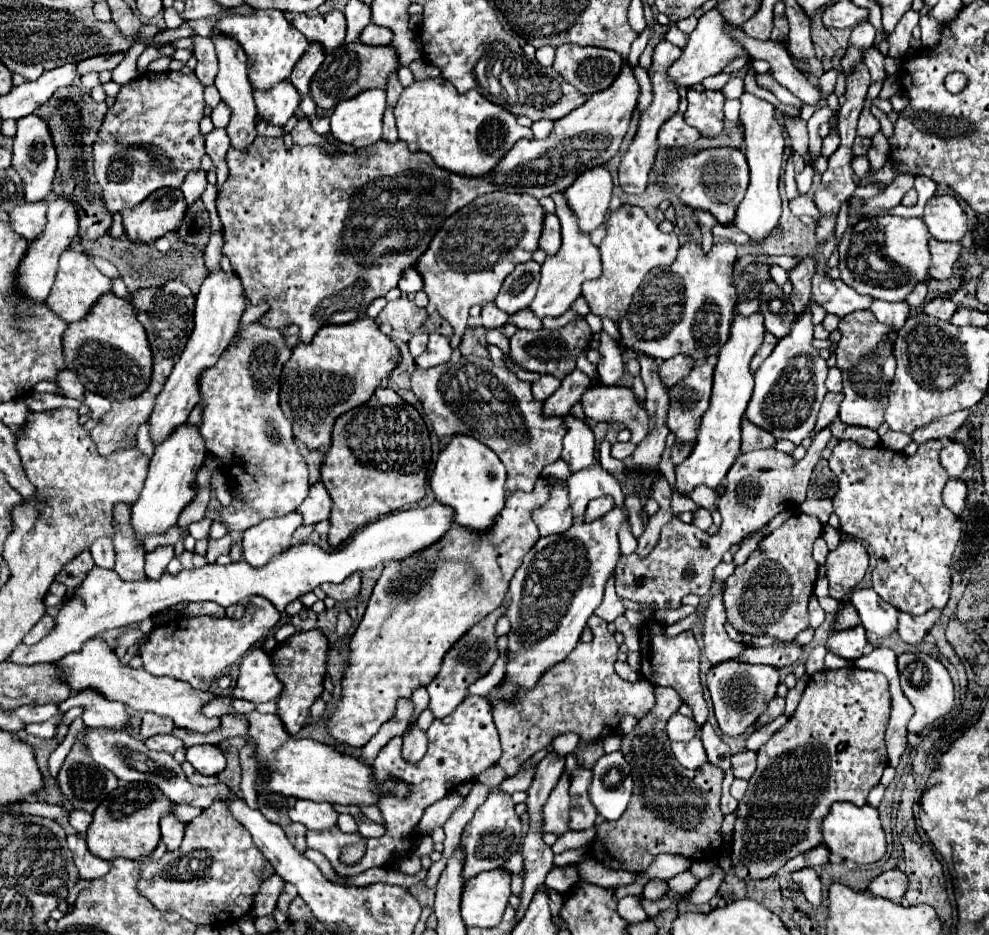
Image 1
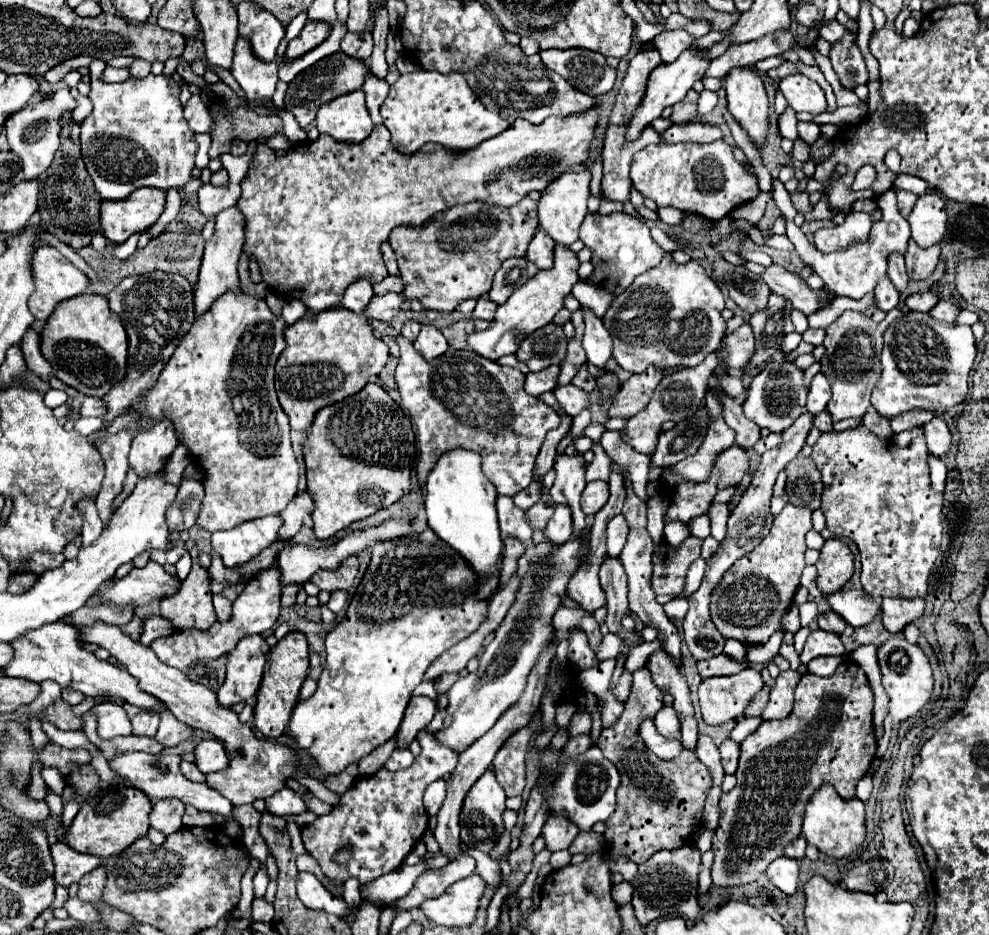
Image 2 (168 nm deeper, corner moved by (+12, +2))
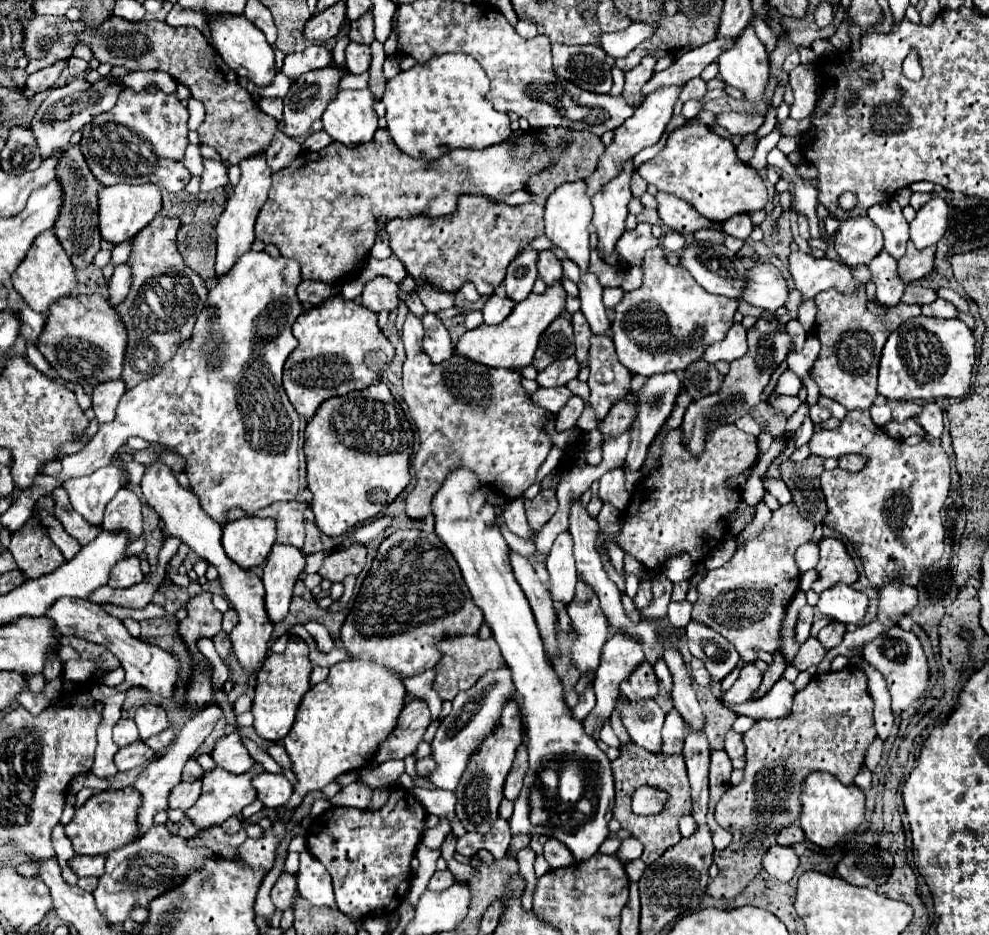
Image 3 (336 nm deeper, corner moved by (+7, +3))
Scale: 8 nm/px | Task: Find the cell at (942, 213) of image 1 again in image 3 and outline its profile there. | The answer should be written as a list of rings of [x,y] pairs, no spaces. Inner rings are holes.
[[[933,197],[929,203],[917,211],[911,225],[911,241],[917,249],[925,249],[929,245],[937,245],[937,241],[947,231],[947,213],[949,205],[941,197]]]

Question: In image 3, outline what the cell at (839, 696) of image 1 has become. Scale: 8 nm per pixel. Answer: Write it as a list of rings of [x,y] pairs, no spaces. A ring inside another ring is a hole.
[[[849,663],[841,671],[813,675],[807,687],[795,693],[795,703],[787,717],[773,719],[773,721],[767,719],[757,721],[743,735],[747,747],[745,777],[739,785],[729,787],[715,807],[715,821],[733,835],[733,841],[725,849],[715,851],[715,863],[719,867],[719,875],[711,881],[709,895],[717,899],[737,897],[763,871],[763,857],[767,849],[777,843],[777,835],[781,833],[781,829],[799,823],[801,819],[799,797],[801,797],[801,787],[805,783],[805,777],[813,771],[827,771],[839,775],[839,781],[843,785],[853,785],[855,775],[861,771],[865,763],[865,751],[875,741],[875,737],[877,733],[873,723],[873,699],[867,689],[867,677],[853,663]]]

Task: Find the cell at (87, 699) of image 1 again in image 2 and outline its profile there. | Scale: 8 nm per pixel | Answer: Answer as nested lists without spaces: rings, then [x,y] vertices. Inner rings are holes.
[[[104,702],[96,708],[92,708],[98,716],[98,734],[104,740],[112,740],[118,736],[130,736],[132,734],[132,724],[124,712],[122,706],[114,702]]]

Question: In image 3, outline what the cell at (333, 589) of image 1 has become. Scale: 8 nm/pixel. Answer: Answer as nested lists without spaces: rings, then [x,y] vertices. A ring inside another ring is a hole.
[[[349,545],[349,549],[333,551],[323,559],[319,575],[333,583],[341,583],[347,575],[359,575],[365,567],[365,545]]]

